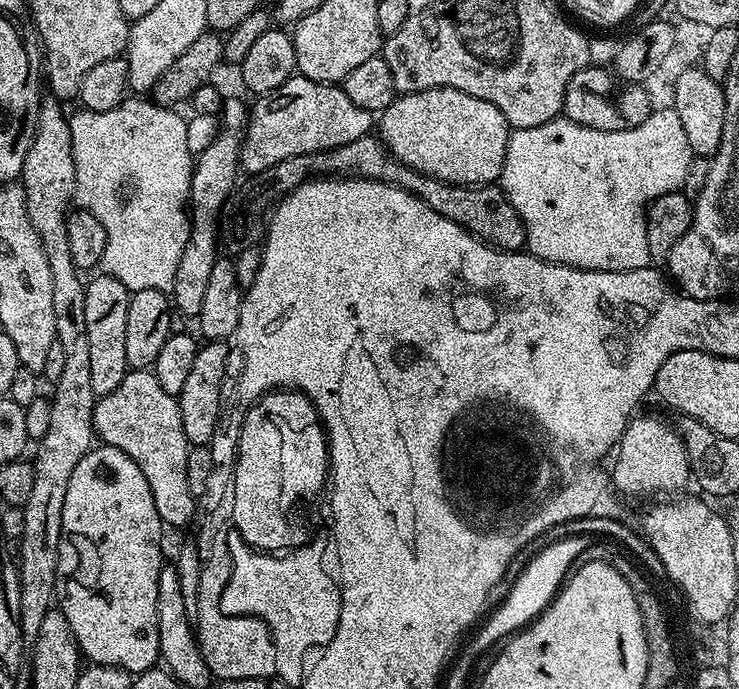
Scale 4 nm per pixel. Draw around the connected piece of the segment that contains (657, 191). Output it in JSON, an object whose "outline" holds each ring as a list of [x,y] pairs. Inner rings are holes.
{"outline":[[[670,108],[649,111],[646,122],[642,122],[630,130],[614,130],[613,132],[594,131],[593,128],[576,124],[567,118],[557,118],[546,122],[542,126],[515,129],[508,137],[504,169],[498,184],[499,187],[504,189],[510,206],[514,206],[514,210],[518,210],[518,214],[522,218],[524,229],[526,230],[527,251],[538,257],[539,260],[545,260],[551,264],[565,264],[571,268],[580,268],[582,270],[590,270],[591,272],[629,272],[630,270],[649,267],[653,261],[650,256],[650,249],[647,246],[647,230],[645,228],[646,209],[652,200],[657,199],[660,195],[678,192],[683,189],[687,172],[691,168],[694,157],[694,153],[690,150],[690,142],[686,142],[686,130],[677,127],[674,132],[676,143],[673,146],[668,143],[668,135],[671,134],[671,128],[674,128],[676,119],[675,108]]]}

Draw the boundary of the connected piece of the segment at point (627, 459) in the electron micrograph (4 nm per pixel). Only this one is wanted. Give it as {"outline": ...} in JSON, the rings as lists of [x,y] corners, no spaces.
{"outline":[[[633,415],[627,426],[622,429],[616,469],[610,472],[610,480],[620,492],[628,496],[652,496],[655,492],[680,492],[690,484],[690,469],[686,446],[679,431],[656,416]]]}

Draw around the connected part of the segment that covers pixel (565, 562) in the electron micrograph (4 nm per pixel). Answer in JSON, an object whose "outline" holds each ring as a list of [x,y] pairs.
{"outline":[[[574,535],[569,539],[562,539],[548,544],[526,566],[526,570],[519,575],[516,583],[508,589],[504,602],[483,621],[484,626],[473,636],[467,653],[473,657],[479,656],[494,640],[501,636],[510,636],[527,627],[536,619],[555,599],[556,593],[563,585],[567,574],[571,571],[574,559],[586,546],[586,538]]]}

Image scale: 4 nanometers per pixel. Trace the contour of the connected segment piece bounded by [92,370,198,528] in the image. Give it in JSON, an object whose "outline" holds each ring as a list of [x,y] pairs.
{"outline":[[[129,370],[118,382],[110,394],[99,397],[92,415],[92,431],[100,436],[105,445],[122,450],[146,474],[146,482],[150,482],[150,490],[154,494],[154,506],[158,506],[158,514],[165,525],[173,524],[176,528],[184,528],[192,520],[192,515],[198,512],[198,500],[190,494],[190,482],[186,482],[186,458],[189,442],[182,430],[182,414],[180,401],[175,396],[166,394],[162,386],[158,386],[158,378],[152,370]]]}

